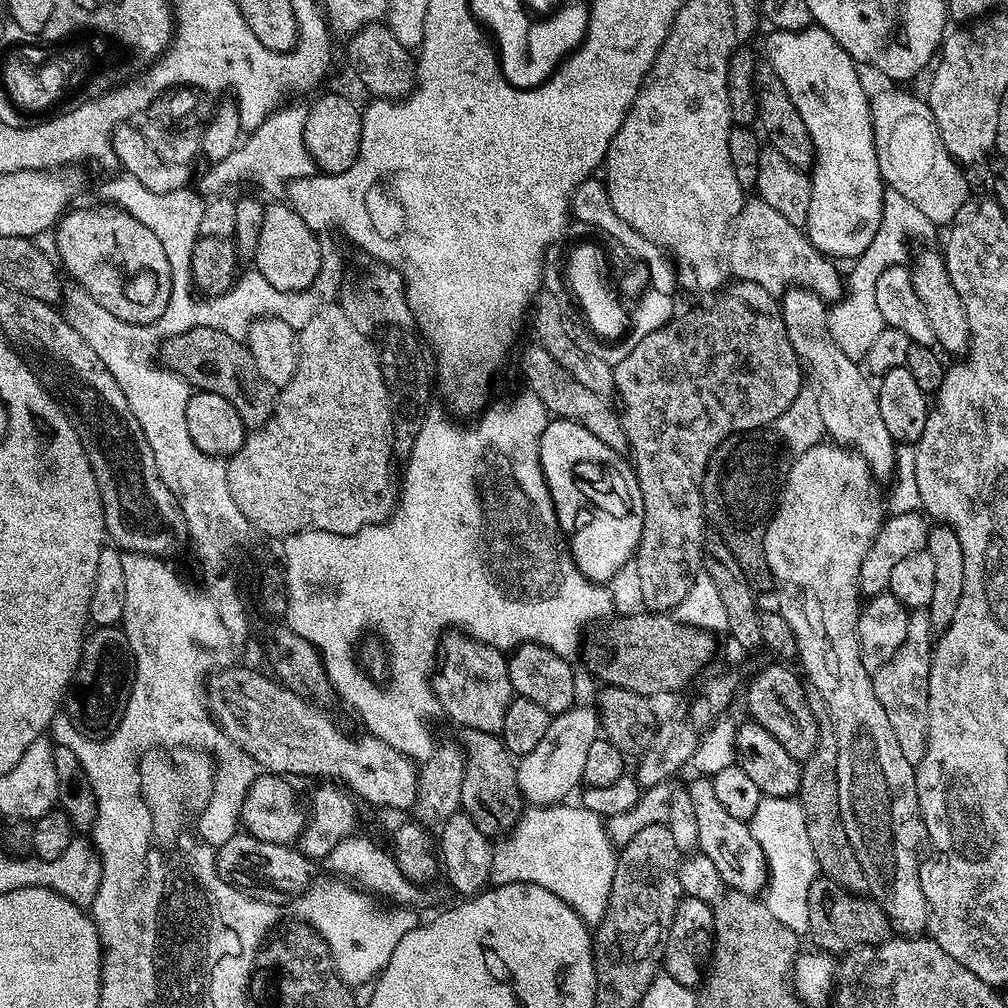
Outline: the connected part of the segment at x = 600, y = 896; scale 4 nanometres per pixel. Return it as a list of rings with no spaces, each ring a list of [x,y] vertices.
[[[573,804],[525,807],[520,821],[493,847],[491,883],[526,882],[558,894],[567,904],[593,904],[596,910],[603,909],[610,898],[618,852],[615,847],[612,849],[612,840],[601,816]]]

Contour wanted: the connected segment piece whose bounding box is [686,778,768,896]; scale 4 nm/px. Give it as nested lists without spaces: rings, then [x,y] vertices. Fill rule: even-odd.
[[[694,778],[686,784],[686,791],[690,794],[690,802],[694,805],[694,814],[698,817],[699,851],[710,862],[714,862],[714,870],[724,879],[729,889],[744,892],[748,896],[763,893],[768,882],[768,863],[764,860],[762,846],[754,838],[751,827],[738,818],[730,818],[730,814],[722,802],[714,794],[711,779]]]

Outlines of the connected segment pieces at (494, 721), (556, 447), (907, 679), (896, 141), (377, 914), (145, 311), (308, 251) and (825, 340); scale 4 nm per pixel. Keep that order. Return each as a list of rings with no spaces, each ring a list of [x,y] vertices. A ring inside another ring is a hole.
[[[459,630],[449,631],[441,639],[438,652],[438,667],[430,681],[435,703],[439,707],[441,704],[445,714],[463,729],[500,733],[502,722],[506,722],[506,710],[514,698],[507,674],[508,656]]]
[[[559,418],[549,419],[548,424],[539,433],[540,439],[540,457],[538,463],[544,478],[544,483],[548,485],[548,492],[552,495],[552,505],[556,507],[556,521],[560,523],[560,531],[566,537],[566,547],[572,553],[572,560],[576,564],[576,568],[587,580],[591,580],[593,584],[601,586],[607,585],[607,580],[612,580],[624,567],[629,567],[630,561],[636,555],[636,547],[642,538],[642,522],[644,521],[644,507],[642,506],[642,490],[636,481],[635,471],[627,459],[621,453],[616,452],[610,446],[606,446],[606,442],[602,442],[598,438],[594,438],[594,434],[590,434],[590,430],[586,430],[580,424],[575,424],[569,420]]]
[[[927,608],[911,609],[906,622],[906,642],[898,646],[894,658],[890,658],[890,662],[883,664],[872,678],[874,694],[878,694],[878,702],[882,702],[882,710],[886,710],[886,719],[890,721],[890,727],[894,730],[894,738],[898,738],[898,746],[902,746],[902,754],[906,754],[906,762],[910,762],[913,766],[919,764],[926,754],[930,714],[928,691],[933,647],[934,629]]]
[[[880,92],[871,97],[872,129],[874,142],[878,154],[878,170],[887,187],[898,190],[910,201],[918,206],[922,214],[926,214],[929,225],[951,225],[955,221],[958,210],[970,198],[968,180],[963,176],[961,165],[950,154],[942,142],[942,134],[936,125],[934,114],[930,110],[927,99],[911,96],[908,92]]]
[[[331,879],[325,884],[313,883],[308,888],[306,895],[298,902],[301,902],[298,912],[302,915],[299,917],[311,924],[326,942],[345,984],[367,985],[375,981],[386,962],[390,962],[390,954],[394,954],[398,942],[402,942],[402,938],[406,938],[406,934],[416,928],[418,917],[408,906],[392,906],[389,912],[384,908],[375,908],[368,901],[370,896],[367,891],[343,879]]]
[[[107,202],[97,205],[97,208],[73,207],[64,212],[54,228],[55,255],[58,260],[60,256],[62,268],[64,263],[63,271],[68,271],[94,302],[106,306],[114,318],[132,324],[152,324],[160,317],[162,310],[166,310],[166,302],[170,302],[172,275],[170,262],[166,262],[166,253],[162,251],[162,242],[158,242],[158,238],[154,238],[154,234],[146,230],[146,226],[142,226],[142,222],[138,222],[130,213]]]
[[[286,202],[269,203],[262,218],[261,235],[252,262],[276,290],[294,293],[312,285],[324,268],[319,235],[307,226],[299,214]]]
[[[791,287],[780,300],[780,313],[786,326],[786,334],[794,350],[800,355],[801,365],[807,371],[808,368],[812,371],[812,380],[816,383],[816,401],[822,414],[825,433],[835,443],[852,449],[864,458],[866,466],[877,481],[891,481],[895,470],[897,442],[890,430],[886,430],[882,410],[878,410],[877,389],[873,381],[857,361],[851,360],[834,343],[828,332],[829,305],[810,290]]]

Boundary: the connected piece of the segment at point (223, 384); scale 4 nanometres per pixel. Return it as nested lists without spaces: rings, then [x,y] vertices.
[[[191,328],[164,341],[160,346],[159,359],[163,367],[169,372],[177,372],[187,384],[192,385],[193,389],[222,394],[222,398],[226,398],[226,402],[230,402],[230,406],[238,410],[238,418],[242,418],[245,429],[261,428],[267,420],[271,420],[272,411],[276,409],[277,389],[273,388],[270,382],[266,382],[262,374],[258,374],[258,366],[253,362],[244,340],[230,338],[228,334],[222,334],[222,330],[217,328]]]

